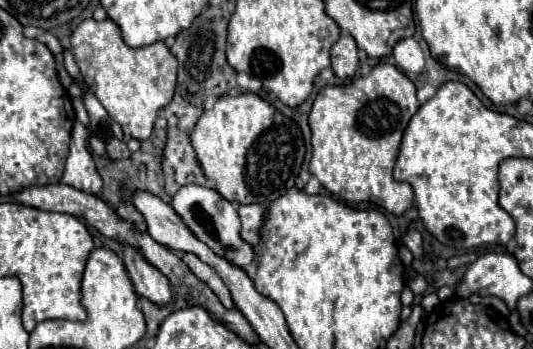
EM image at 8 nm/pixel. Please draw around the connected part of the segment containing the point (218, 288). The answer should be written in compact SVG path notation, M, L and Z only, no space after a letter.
M185 253L185 255L183 255L183 261L185 261L187 267L195 273L195 277L199 277L203 283L207 283L207 285L213 289L213 293L219 297L219 301L223 303L223 307L233 309L233 301L231 301L229 289L227 289L225 283L219 279L217 271L213 271L207 263L203 263L203 261L201 261L197 255L193 255L193 253Z

